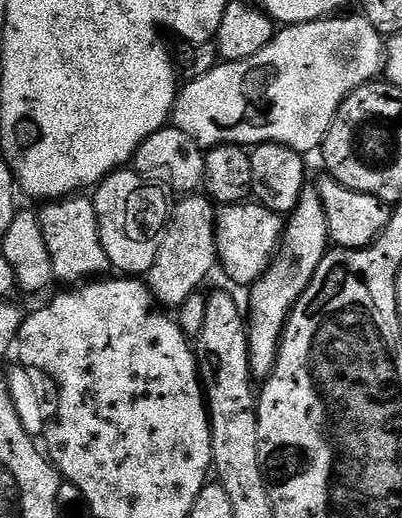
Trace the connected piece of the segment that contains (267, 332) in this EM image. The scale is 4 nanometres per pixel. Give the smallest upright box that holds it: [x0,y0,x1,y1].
[247,186,330,381]

